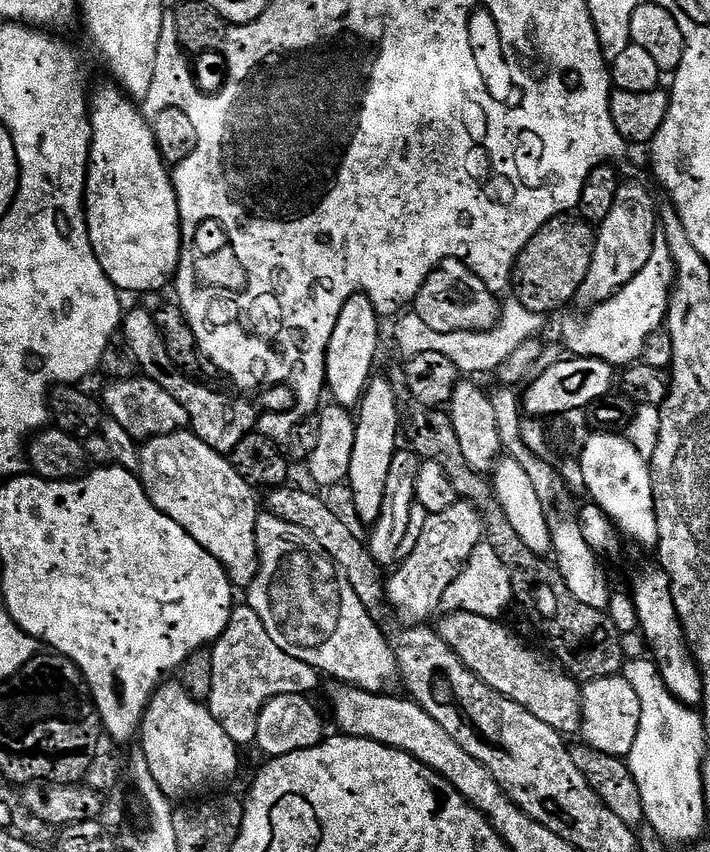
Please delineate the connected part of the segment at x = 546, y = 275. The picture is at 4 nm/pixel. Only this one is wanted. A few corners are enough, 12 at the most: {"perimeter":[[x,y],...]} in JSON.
{"perimeter":[[564,213],[520,255],[518,278],[546,314],[575,299],[595,227]]}

